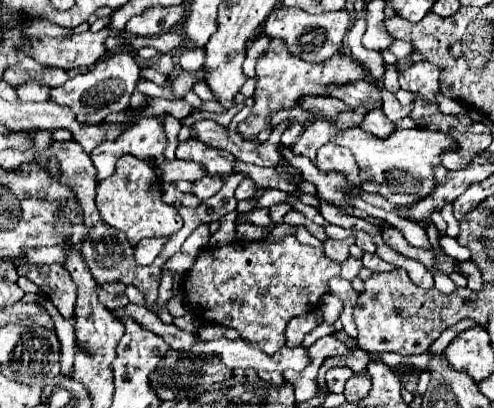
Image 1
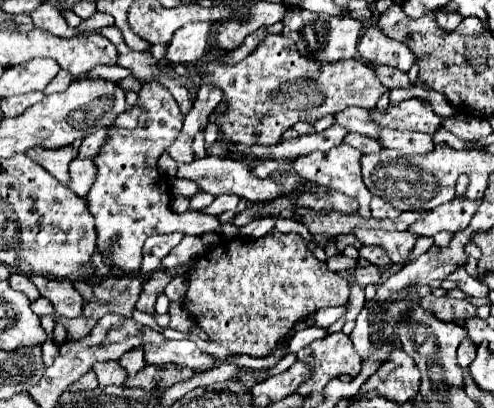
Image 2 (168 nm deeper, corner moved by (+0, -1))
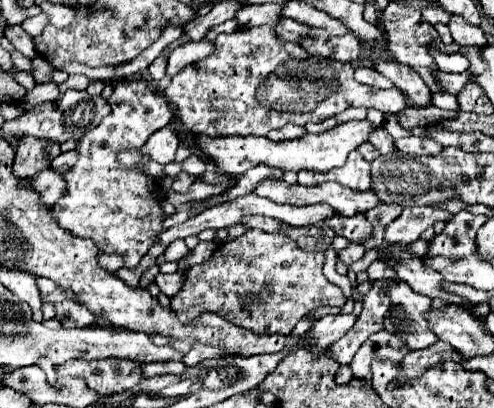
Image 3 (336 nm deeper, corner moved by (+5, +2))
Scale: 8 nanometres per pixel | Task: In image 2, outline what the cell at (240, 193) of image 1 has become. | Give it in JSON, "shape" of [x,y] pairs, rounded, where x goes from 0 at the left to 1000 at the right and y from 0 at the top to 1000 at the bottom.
{"shape":[[[441,480],[421,510],[413,510],[413,520],[429,525],[429,529],[441,529],[441,525],[449,525],[449,520],[478,515],[482,500],[486,500],[486,485],[482,485],[482,480]]]}

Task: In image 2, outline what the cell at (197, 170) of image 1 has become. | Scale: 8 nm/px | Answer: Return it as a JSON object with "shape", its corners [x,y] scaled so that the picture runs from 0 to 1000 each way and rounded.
{"shape":[[[417,382],[417,387],[405,387],[405,392],[393,392],[389,402],[360,402],[360,436],[381,436],[381,441],[393,441],[409,471],[421,471],[421,475],[433,475],[433,480],[445,480],[445,475],[478,475],[478,480],[490,480],[506,495],[530,495],[530,490],[551,490],[551,485],[563,485],[563,480],[575,480],[579,471],[591,471],[591,466],[615,466],[615,461],[628,461],[628,456],[615,456],[603,436],[571,436],[571,446],[555,446],[551,436],[518,436],[510,431],[506,422],[506,407],[490,392],[470,392],[470,387],[441,387],[441,382]]]}

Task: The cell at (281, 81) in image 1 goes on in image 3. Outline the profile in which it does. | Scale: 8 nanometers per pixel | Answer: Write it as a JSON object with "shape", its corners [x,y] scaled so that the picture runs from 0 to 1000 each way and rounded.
{"shape":[[[496,66],[472,81],[447,81],[435,96],[435,130],[379,159],[362,174],[342,213],[334,218],[338,248],[350,257],[358,292],[379,311],[387,326],[415,326],[423,336],[435,331],[540,331],[549,316],[565,316],[581,301],[593,306],[621,306],[621,301],[650,301],[702,262],[759,262],[775,277],[808,277],[816,272],[820,243],[804,213],[755,223],[747,208],[731,208],[715,199],[715,164],[686,159],[678,164],[666,150],[646,150],[621,130],[589,140],[585,125],[597,120],[597,105],[577,105],[561,91],[553,66]]]}

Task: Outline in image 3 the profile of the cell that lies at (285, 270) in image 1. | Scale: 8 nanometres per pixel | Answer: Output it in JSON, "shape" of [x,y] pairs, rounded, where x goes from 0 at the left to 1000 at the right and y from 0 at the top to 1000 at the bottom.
{"shape":[[[504,561],[488,581],[451,596],[407,650],[374,669],[374,699],[346,728],[346,757],[366,787],[391,787],[407,767],[439,767],[464,792],[512,816],[589,816],[601,787],[642,752],[698,748],[694,713],[654,674],[658,620],[621,620],[577,571]]]}

